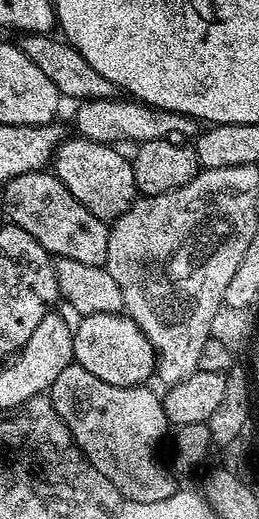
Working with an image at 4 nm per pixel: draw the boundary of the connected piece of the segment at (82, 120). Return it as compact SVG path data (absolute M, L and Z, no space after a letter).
M120 97L90 98L82 101L78 105L81 107L77 110L76 133L80 137L90 138L92 142L110 144L121 144L121 141L140 144L156 138L169 138L172 130L178 130L181 134L191 134L191 136L198 133L199 126L194 119L175 114L172 110L158 110L155 106L146 106L145 103L136 100L121 101Z

